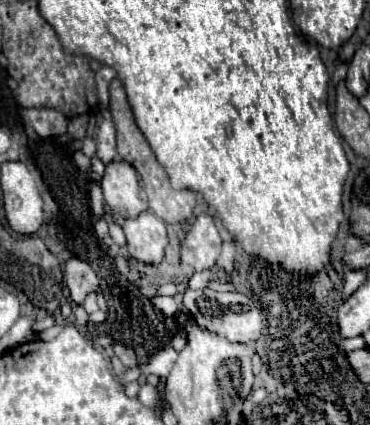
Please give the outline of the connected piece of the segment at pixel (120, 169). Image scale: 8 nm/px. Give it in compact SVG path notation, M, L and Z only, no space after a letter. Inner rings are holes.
M121 160L107 164L101 186L103 186L105 202L115 214L123 218L131 218L147 210L147 196L141 190L139 174L131 164Z

